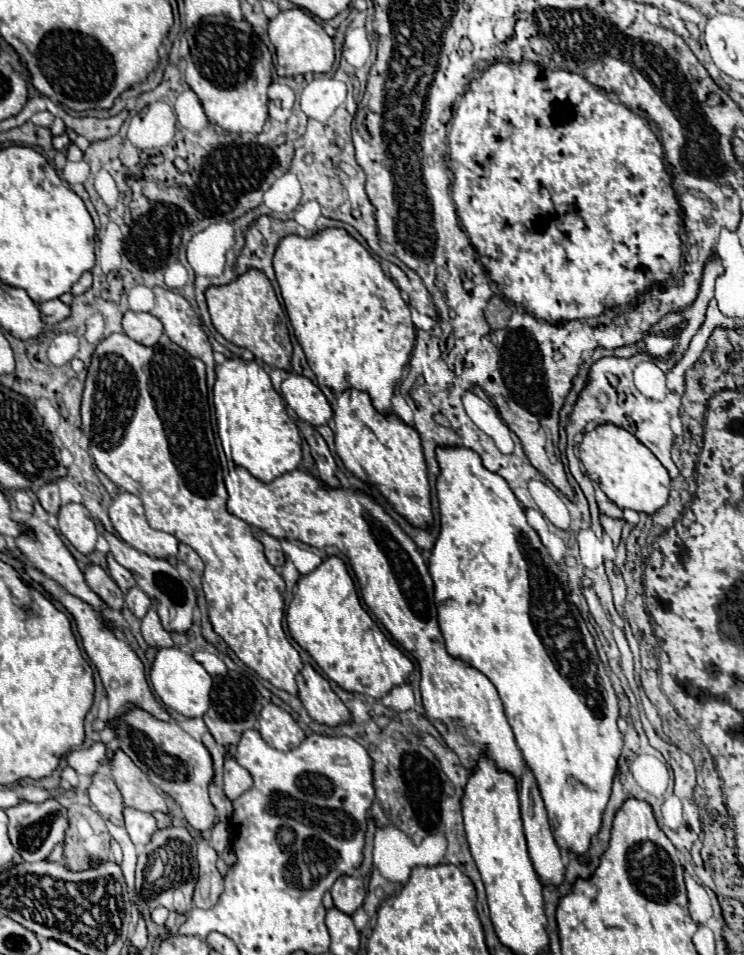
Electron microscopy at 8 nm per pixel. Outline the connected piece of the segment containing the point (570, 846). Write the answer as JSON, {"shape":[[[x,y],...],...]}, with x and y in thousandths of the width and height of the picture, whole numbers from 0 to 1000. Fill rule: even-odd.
{"shape":[[[586,469],[586,482],[591,488],[591,496],[586,501],[586,513],[589,513],[589,528],[591,528],[591,557],[589,563],[581,572],[578,584],[575,584],[575,597],[578,603],[583,607],[583,632],[586,632],[586,641],[589,641],[589,653],[594,660],[594,666],[599,670],[599,679],[608,687],[621,689],[624,693],[629,693],[632,697],[642,699],[651,708],[656,708],[656,712],[667,718],[683,756],[691,764],[694,771],[694,779],[702,785],[702,792],[707,796],[707,800],[712,802],[712,806],[718,808],[734,848],[737,848],[737,857],[739,857],[739,865],[742,871],[747,875],[747,882],[753,888],[761,890],[772,890],[772,892],[788,892],[793,886],[793,877],[796,873],[804,871],[806,861],[809,861],[809,850],[817,842],[817,834],[820,834],[820,825],[823,825],[823,815],[828,810],[828,800],[831,800],[831,792],[836,785],[836,769],[828,760],[831,754],[831,731],[828,725],[815,708],[812,695],[804,689],[796,664],[788,658],[785,647],[780,645],[777,637],[766,630],[766,614],[763,614],[763,603],[755,597],[753,591],[747,591],[739,580],[737,574],[728,570],[723,557],[710,549],[707,538],[702,528],[696,526],[694,517],[685,513],[683,505],[675,498],[667,498],[664,494],[656,494],[656,490],[651,490],[645,477],[640,477],[640,473],[634,473],[632,469]]]}

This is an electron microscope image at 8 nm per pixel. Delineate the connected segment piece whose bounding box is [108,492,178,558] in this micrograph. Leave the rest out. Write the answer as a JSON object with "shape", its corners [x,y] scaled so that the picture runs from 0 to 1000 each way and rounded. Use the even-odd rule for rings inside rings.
{"shape":[[[161,515],[153,521],[145,538],[156,559],[177,574],[210,584],[239,582],[237,561],[202,553],[194,542],[194,532],[185,519],[175,515]]]}

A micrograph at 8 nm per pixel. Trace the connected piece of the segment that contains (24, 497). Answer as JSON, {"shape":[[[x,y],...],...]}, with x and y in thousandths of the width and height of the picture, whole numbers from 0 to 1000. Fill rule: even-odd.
{"shape":[[[22,513],[19,515],[19,526],[22,526],[22,532],[30,534],[30,536],[43,536],[43,521],[38,515],[27,515]]]}

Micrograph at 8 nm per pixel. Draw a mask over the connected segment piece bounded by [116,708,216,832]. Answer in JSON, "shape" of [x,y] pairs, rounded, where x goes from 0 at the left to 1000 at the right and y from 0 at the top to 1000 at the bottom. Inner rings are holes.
{"shape":[[[185,741],[159,754],[156,769],[161,775],[161,783],[202,815],[202,819],[239,840],[253,863],[266,871],[280,871],[288,865],[290,846],[285,846],[285,840],[280,838],[280,821],[285,819],[288,804],[285,792],[280,792],[277,781],[261,775],[237,756],[210,754],[207,750]]]}

